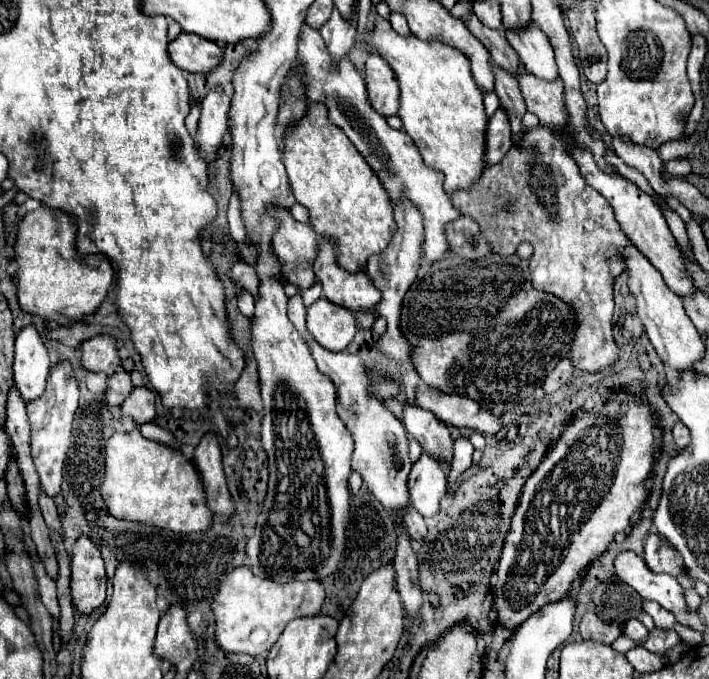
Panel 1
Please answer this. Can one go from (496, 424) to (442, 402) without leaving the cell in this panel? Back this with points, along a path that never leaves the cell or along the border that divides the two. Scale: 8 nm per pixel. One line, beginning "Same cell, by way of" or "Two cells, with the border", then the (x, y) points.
Same cell, by way of (475, 420)

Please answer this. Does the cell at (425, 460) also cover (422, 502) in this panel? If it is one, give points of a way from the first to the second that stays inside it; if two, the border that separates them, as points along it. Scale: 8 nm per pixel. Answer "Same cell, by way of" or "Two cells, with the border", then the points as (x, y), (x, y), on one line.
Same cell, by way of (426, 484)

